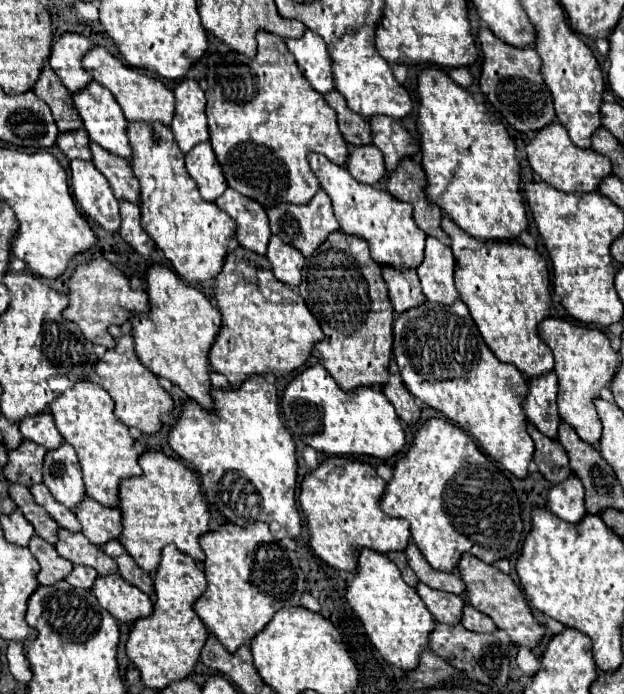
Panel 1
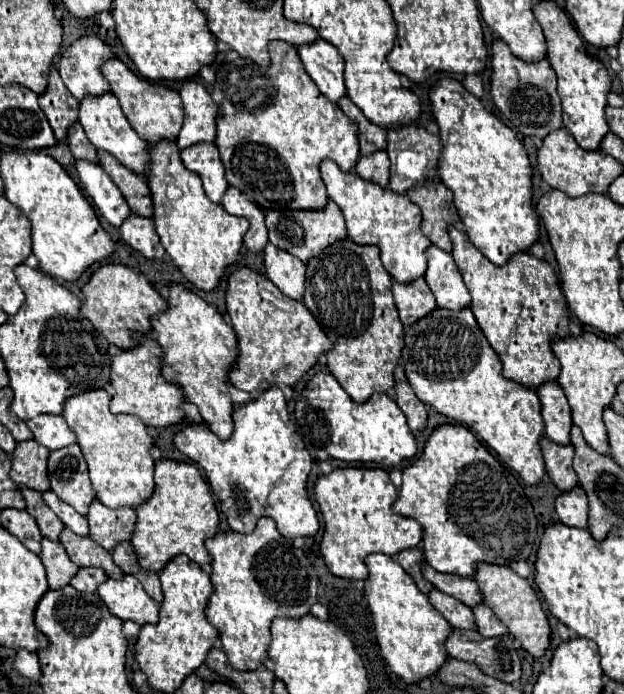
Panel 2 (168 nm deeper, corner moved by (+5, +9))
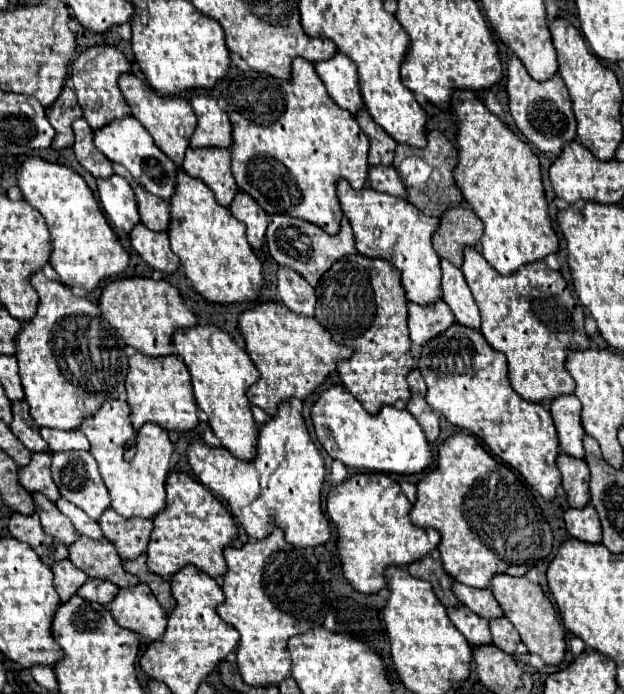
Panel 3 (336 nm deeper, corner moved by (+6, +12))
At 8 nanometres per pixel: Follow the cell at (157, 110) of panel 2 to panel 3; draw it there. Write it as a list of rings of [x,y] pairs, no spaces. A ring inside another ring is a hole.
[[[122,76],[120,80],[120,90],[130,106],[130,112],[134,118],[138,118],[144,128],[150,132],[150,136],[154,138],[156,146],[178,166],[182,166],[184,160],[184,152],[190,146],[190,136],[194,134],[194,124],[196,124],[196,116],[194,110],[190,106],[188,100],[184,98],[170,98],[170,96],[158,96],[154,92],[154,88],[150,88],[148,84],[144,84],[142,80],[138,80],[136,76]]]

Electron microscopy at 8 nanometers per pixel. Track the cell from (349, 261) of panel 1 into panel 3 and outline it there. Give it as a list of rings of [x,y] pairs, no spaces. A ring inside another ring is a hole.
[[[352,254],[338,260],[320,280],[316,320],[338,344],[354,348],[350,360],[338,362],[338,376],[344,388],[366,408],[378,414],[382,406],[410,400],[406,376],[414,368],[408,338],[408,300],[400,284],[400,272],[386,260],[370,260]]]

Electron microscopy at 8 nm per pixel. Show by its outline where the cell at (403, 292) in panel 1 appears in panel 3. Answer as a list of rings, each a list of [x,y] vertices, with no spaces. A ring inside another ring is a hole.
[[[442,300],[432,306],[418,306],[412,302],[408,306],[410,340],[416,346],[426,346],[434,336],[440,336],[444,328],[450,328],[450,324],[456,322],[452,310]]]

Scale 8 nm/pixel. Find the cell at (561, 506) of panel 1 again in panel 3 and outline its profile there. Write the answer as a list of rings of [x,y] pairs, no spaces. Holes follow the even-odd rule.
[[[586,506],[582,510],[570,508],[564,514],[566,520],[566,530],[570,532],[572,538],[588,542],[588,544],[600,544],[602,542],[602,528],[598,514],[592,506]]]

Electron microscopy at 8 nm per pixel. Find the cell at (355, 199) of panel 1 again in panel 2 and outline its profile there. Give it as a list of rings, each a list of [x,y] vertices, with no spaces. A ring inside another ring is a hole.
[[[331,159],[323,161],[321,177],[325,181],[329,197],[339,205],[339,209],[345,217],[349,239],[353,239],[355,243],[361,243],[361,245],[377,245],[381,251],[383,267],[399,283],[409,283],[411,279],[425,275],[427,259],[425,259],[423,251],[429,247],[431,241],[423,235],[423,231],[419,227],[419,223],[421,223],[419,207],[415,203],[411,203],[407,195],[393,193],[381,185],[361,179],[359,175],[345,173]]]

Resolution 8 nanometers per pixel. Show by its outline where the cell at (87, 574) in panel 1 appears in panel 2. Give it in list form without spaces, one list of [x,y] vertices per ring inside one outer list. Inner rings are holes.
[[[81,567],[77,573],[75,573],[75,579],[71,579],[71,585],[79,591],[87,591],[87,593],[95,593],[97,585],[103,583],[107,579],[105,571],[103,569],[97,569],[97,567]]]

